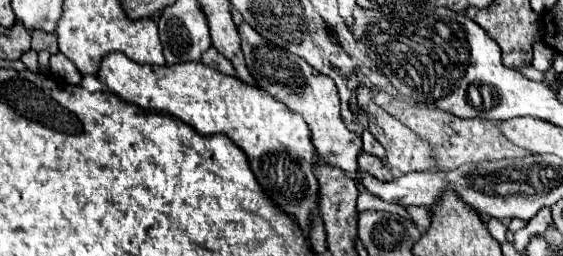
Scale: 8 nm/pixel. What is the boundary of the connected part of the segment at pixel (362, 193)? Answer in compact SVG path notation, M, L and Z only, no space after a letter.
M359 186L359 200L357 200L357 206L359 206L359 212L365 212L365 210L383 210L383 212L393 212L393 214L399 214L401 218L407 218L407 210L403 206L397 206L397 204L389 204L381 198L375 198L373 194L369 194L367 190L361 190Z

